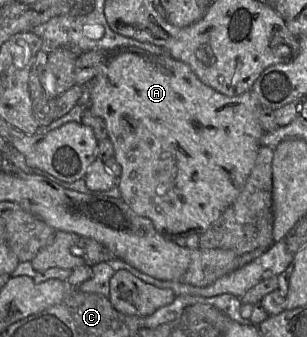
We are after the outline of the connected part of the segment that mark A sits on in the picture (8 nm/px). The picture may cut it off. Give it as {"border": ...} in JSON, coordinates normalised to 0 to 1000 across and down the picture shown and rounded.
{"border":[[[414,139],[388,148],[358,148],[342,157],[345,175],[316,223],[303,234],[293,332],[342,359],[352,409],[371,433],[368,469],[394,493],[394,519],[381,531],[381,552],[394,573],[394,591],[450,638],[489,650],[511,685],[567,700],[609,700],[619,691],[658,691],[671,685],[720,635],[765,596],[792,561],[827,493],[847,409],[860,389],[844,365],[847,306],[818,264],[779,285],[746,288],[726,282],[687,258],[661,249],[599,184],[560,172],[550,157],[505,163],[446,139]]]}

